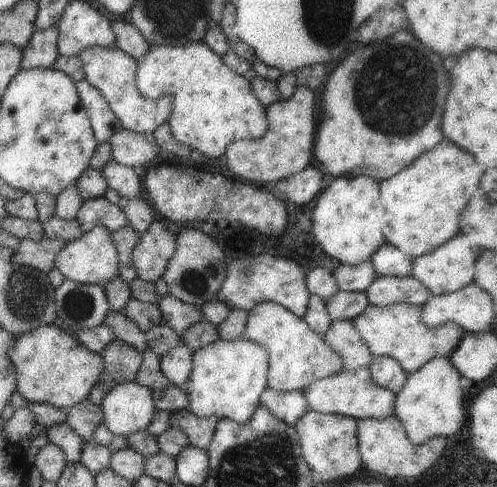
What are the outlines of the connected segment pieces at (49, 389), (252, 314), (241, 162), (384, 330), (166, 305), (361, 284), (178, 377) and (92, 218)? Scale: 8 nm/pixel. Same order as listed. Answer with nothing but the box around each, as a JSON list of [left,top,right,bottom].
[[10,323,105,410],[244,301,344,391],[226,85,316,187],[353,303,464,372],[156,293,205,336],[331,260,377,292],[160,342,193,385],[75,195,129,233]]

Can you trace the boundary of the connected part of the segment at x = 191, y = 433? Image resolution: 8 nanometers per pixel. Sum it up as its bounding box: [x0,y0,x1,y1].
[169,409,218,450]

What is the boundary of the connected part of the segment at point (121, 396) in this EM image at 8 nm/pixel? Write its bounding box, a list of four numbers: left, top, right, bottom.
[100,381,157,437]

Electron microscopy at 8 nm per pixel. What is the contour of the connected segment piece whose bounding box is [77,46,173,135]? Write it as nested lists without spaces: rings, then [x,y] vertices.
[[[88,47],[77,57],[82,63],[84,79],[97,88],[102,96],[109,101],[109,107],[117,119],[121,121],[121,128],[137,133],[152,134],[162,123],[166,123],[173,112],[173,96],[164,95],[157,99],[142,96],[137,87],[137,60],[123,50],[112,48]]]

